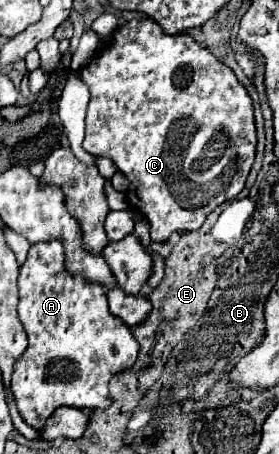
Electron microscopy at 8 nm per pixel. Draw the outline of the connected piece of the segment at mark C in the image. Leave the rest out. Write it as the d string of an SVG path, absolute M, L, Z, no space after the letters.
M153 19L127 21L115 31L113 45L91 59L79 77L91 91L83 149L111 159L127 175L127 205L149 221L153 241L165 241L173 231L199 229L215 207L241 193L257 145L251 97L235 73L191 35L163 33Z

